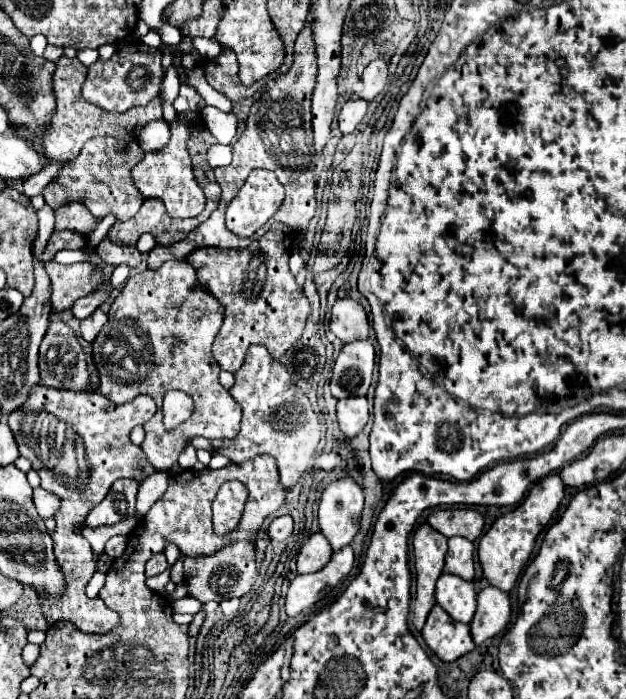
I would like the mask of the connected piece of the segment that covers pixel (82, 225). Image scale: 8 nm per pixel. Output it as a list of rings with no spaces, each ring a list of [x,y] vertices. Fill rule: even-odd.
[[[80,202],[64,204],[58,210],[54,210],[54,214],[56,214],[56,230],[74,230],[88,236],[98,226],[98,220]]]

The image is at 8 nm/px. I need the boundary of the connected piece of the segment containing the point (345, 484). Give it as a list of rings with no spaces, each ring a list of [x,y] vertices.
[[[350,476],[334,480],[324,488],[320,498],[318,522],[320,532],[324,532],[334,550],[348,546],[356,536],[362,508],[364,492]]]

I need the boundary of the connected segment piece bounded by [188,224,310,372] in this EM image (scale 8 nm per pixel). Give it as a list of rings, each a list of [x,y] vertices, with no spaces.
[[[274,224],[260,240],[252,242],[244,250],[224,250],[224,248],[198,248],[188,256],[188,262],[192,268],[196,268],[198,282],[202,286],[210,288],[228,288],[228,302],[226,302],[226,318],[222,328],[216,334],[214,340],[214,358],[222,370],[236,372],[240,370],[246,350],[250,344],[262,344],[268,348],[272,358],[280,358],[292,344],[302,336],[302,328],[310,316],[310,302],[304,296],[302,288],[296,284],[290,268],[288,268],[288,258],[290,258],[290,246],[292,246],[292,236],[294,232],[284,226],[284,224]]]

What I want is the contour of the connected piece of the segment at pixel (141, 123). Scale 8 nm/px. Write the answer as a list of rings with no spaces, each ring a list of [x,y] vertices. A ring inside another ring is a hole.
[[[62,56],[56,64],[56,72],[54,72],[54,94],[56,94],[56,114],[54,114],[54,122],[44,130],[42,140],[44,140],[44,148],[46,148],[46,156],[50,160],[60,160],[60,162],[70,162],[74,160],[82,146],[96,136],[116,136],[118,140],[136,140],[140,136],[140,130],[156,118],[162,118],[162,102],[160,98],[152,100],[148,106],[140,106],[140,108],[132,108],[124,114],[114,114],[108,110],[102,110],[90,102],[86,102],[80,94],[82,82],[86,80],[86,72],[88,68],[78,60],[70,60],[66,56]]]

